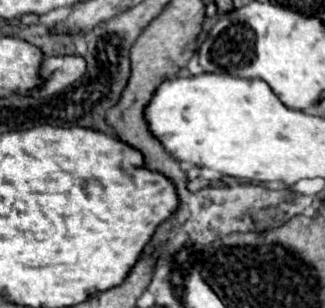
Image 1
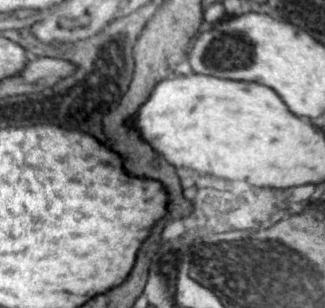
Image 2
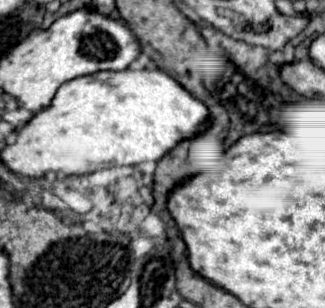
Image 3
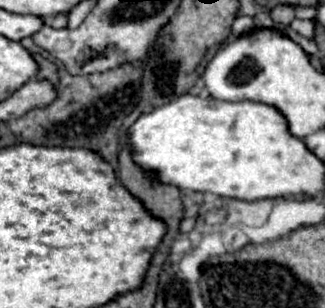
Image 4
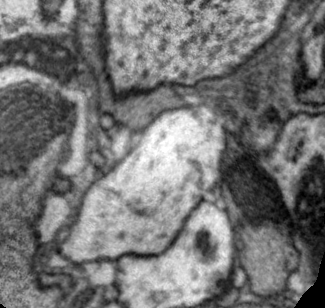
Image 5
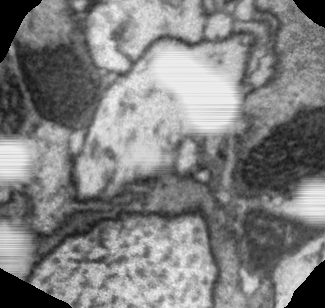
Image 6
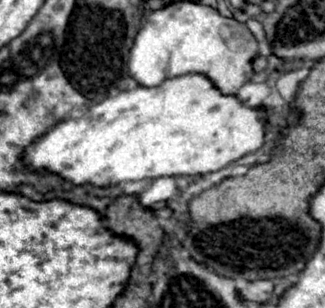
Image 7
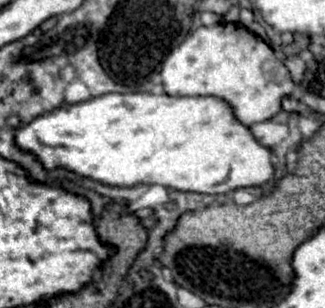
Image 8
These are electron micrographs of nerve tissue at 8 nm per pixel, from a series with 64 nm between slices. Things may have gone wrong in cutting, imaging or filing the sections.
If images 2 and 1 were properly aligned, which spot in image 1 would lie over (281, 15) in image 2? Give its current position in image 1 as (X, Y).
(275, 3)

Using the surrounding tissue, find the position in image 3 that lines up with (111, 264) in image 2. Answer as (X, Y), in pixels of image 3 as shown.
(210, 262)

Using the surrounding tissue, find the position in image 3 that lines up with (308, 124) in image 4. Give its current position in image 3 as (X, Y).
(39, 101)

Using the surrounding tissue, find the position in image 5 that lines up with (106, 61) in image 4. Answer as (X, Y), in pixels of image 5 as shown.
(286, 156)

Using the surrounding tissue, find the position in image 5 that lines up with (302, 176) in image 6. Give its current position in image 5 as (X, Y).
(14, 103)

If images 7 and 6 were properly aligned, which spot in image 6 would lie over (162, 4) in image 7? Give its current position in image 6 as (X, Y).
(90, 3)

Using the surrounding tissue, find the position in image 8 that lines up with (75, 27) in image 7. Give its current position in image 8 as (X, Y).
(126, 17)

